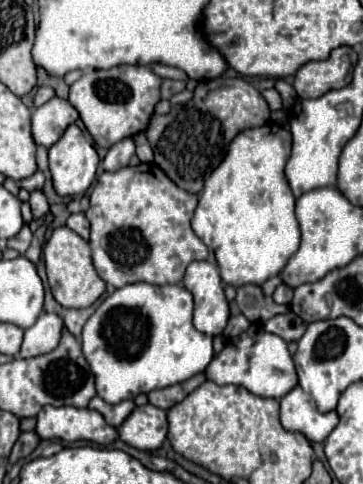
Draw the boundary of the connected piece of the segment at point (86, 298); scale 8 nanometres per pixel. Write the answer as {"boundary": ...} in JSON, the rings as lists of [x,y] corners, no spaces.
{"boundary":[[[66,225],[56,227],[50,235],[50,239],[46,241],[46,245],[44,245],[46,275],[48,275],[52,295],[62,307],[68,307],[68,309],[70,307],[74,307],[74,309],[90,307],[106,291],[106,283],[98,277],[90,255],[92,255],[90,243],[84,241],[78,233],[70,231]]]}

